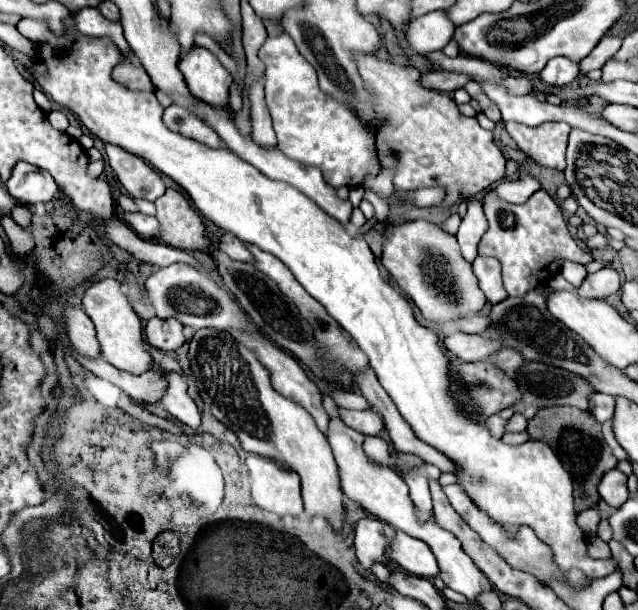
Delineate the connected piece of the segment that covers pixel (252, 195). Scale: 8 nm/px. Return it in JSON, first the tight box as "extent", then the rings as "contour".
{"extent":[16,17,616,579],"contour":[[[30,17],[22,19],[16,27],[26,39],[38,45],[38,61],[42,61],[46,73],[32,71],[30,75],[40,85],[44,95],[48,95],[54,103],[78,115],[78,119],[88,127],[88,131],[96,135],[100,141],[118,145],[124,151],[150,163],[162,175],[168,175],[184,193],[188,193],[194,207],[206,219],[216,223],[220,229],[234,233],[238,239],[246,243],[258,245],[260,249],[276,255],[286,263],[286,267],[292,271],[296,281],[302,283],[302,287],[326,307],[326,311],[352,335],[358,347],[368,355],[370,367],[374,369],[380,385],[390,395],[400,415],[410,423],[414,433],[418,433],[418,437],[424,443],[436,447],[458,465],[456,471],[458,483],[464,485],[466,493],[472,497],[478,509],[482,509],[494,521],[506,525],[510,533],[514,533],[514,529],[518,529],[520,525],[532,527],[536,535],[546,545],[552,547],[554,561],[562,571],[578,567],[580,571],[586,573],[588,579],[596,579],[596,577],[606,577],[616,569],[612,559],[596,561],[586,555],[586,535],[576,525],[576,515],[572,505],[574,501],[572,479],[568,471],[562,467],[560,459],[554,455],[554,451],[542,441],[526,441],[516,447],[504,445],[500,439],[494,439],[488,433],[484,423],[478,423],[466,413],[462,413],[460,407],[452,401],[448,391],[450,389],[448,357],[438,341],[438,335],[422,327],[414,319],[410,303],[400,295],[400,291],[396,291],[390,283],[382,279],[376,259],[364,239],[350,237],[336,219],[326,215],[314,201],[310,201],[298,189],[264,177],[262,173],[258,173],[258,169],[238,159],[228,149],[210,149],[198,141],[186,139],[180,133],[166,129],[166,125],[162,123],[164,107],[158,103],[152,91],[126,89],[126,85],[120,85],[118,81],[112,79],[112,69],[122,63],[122,53],[110,37],[80,35],[74,27],[72,17],[64,19],[64,33],[60,35],[54,35],[54,31],[48,27],[46,21],[38,21]]]}

